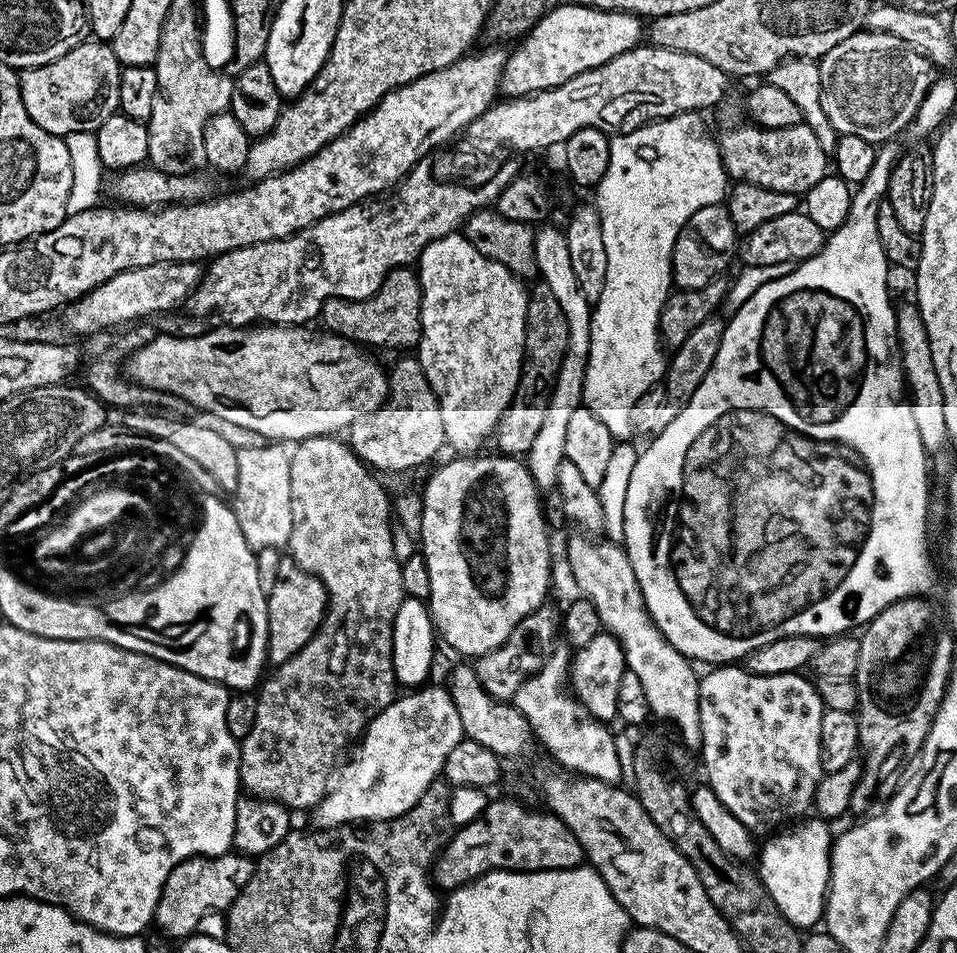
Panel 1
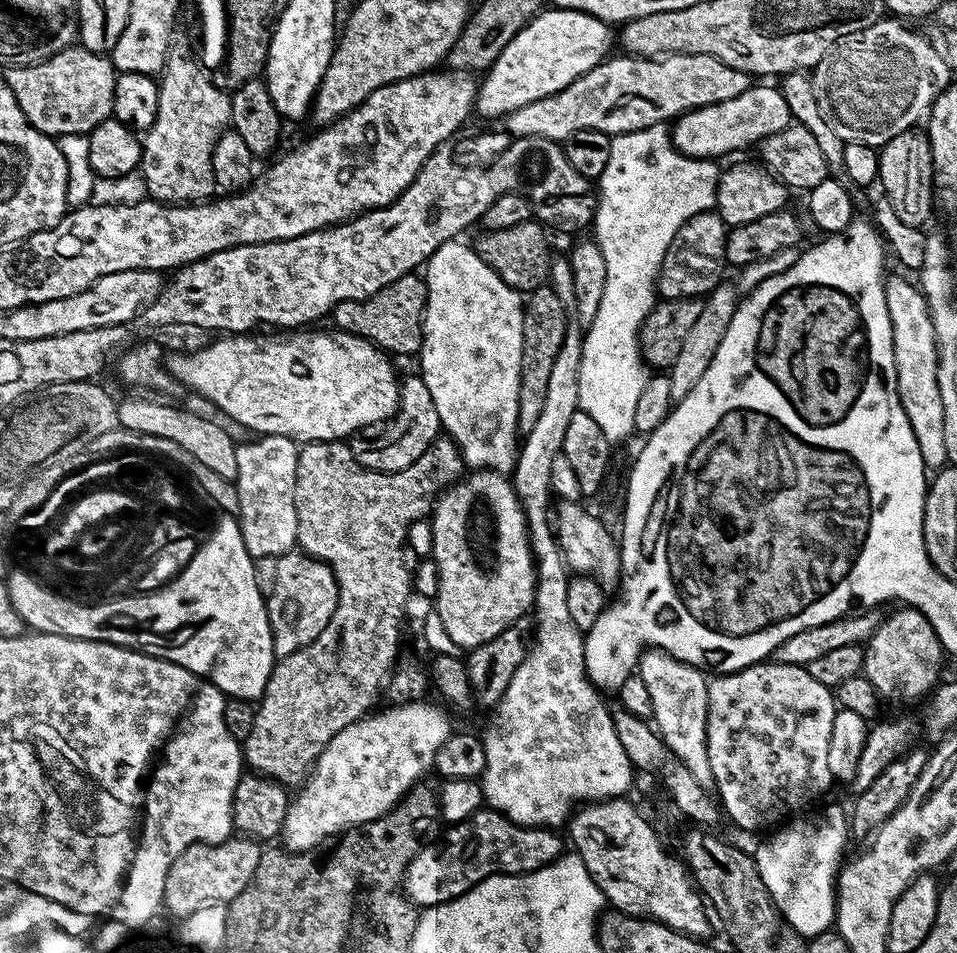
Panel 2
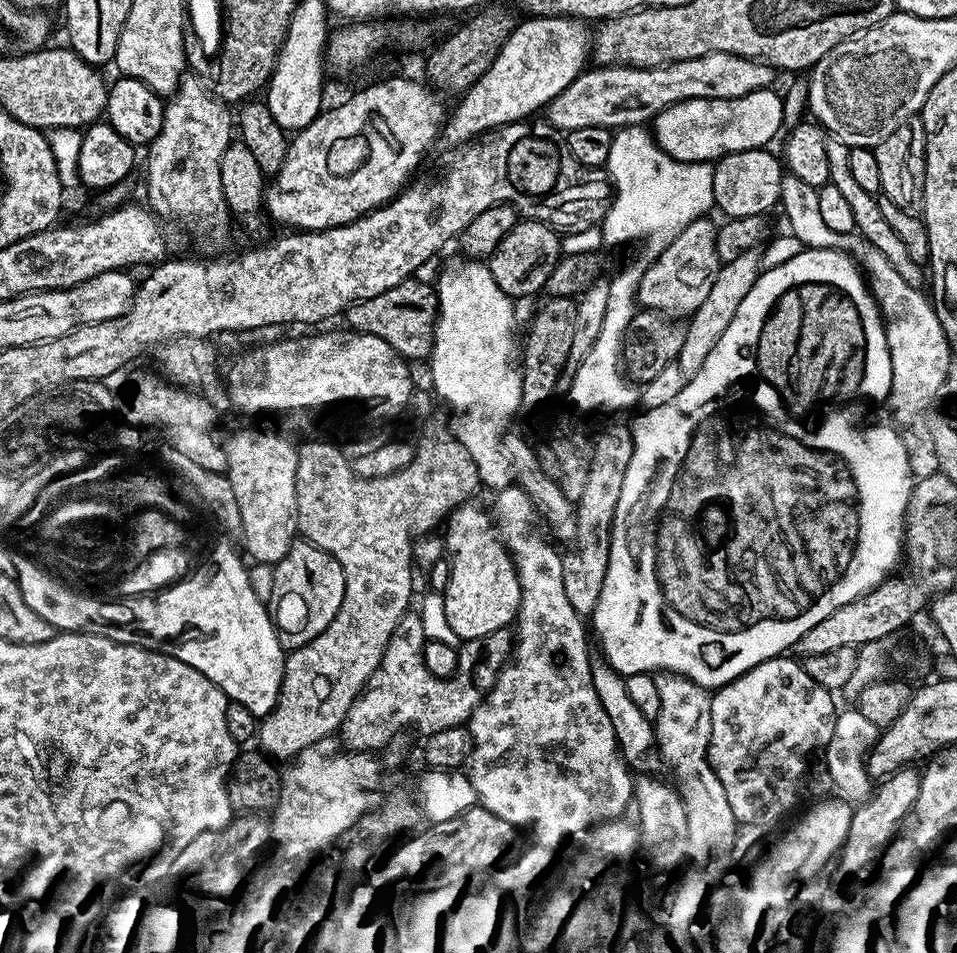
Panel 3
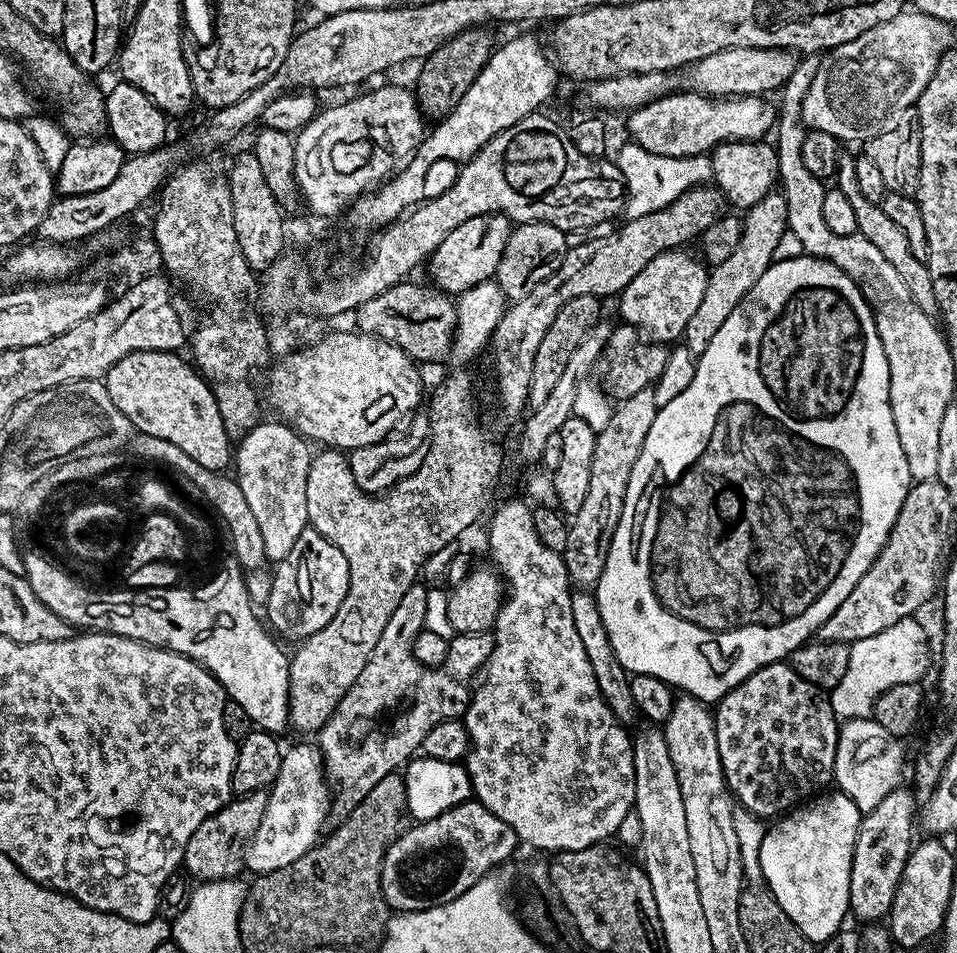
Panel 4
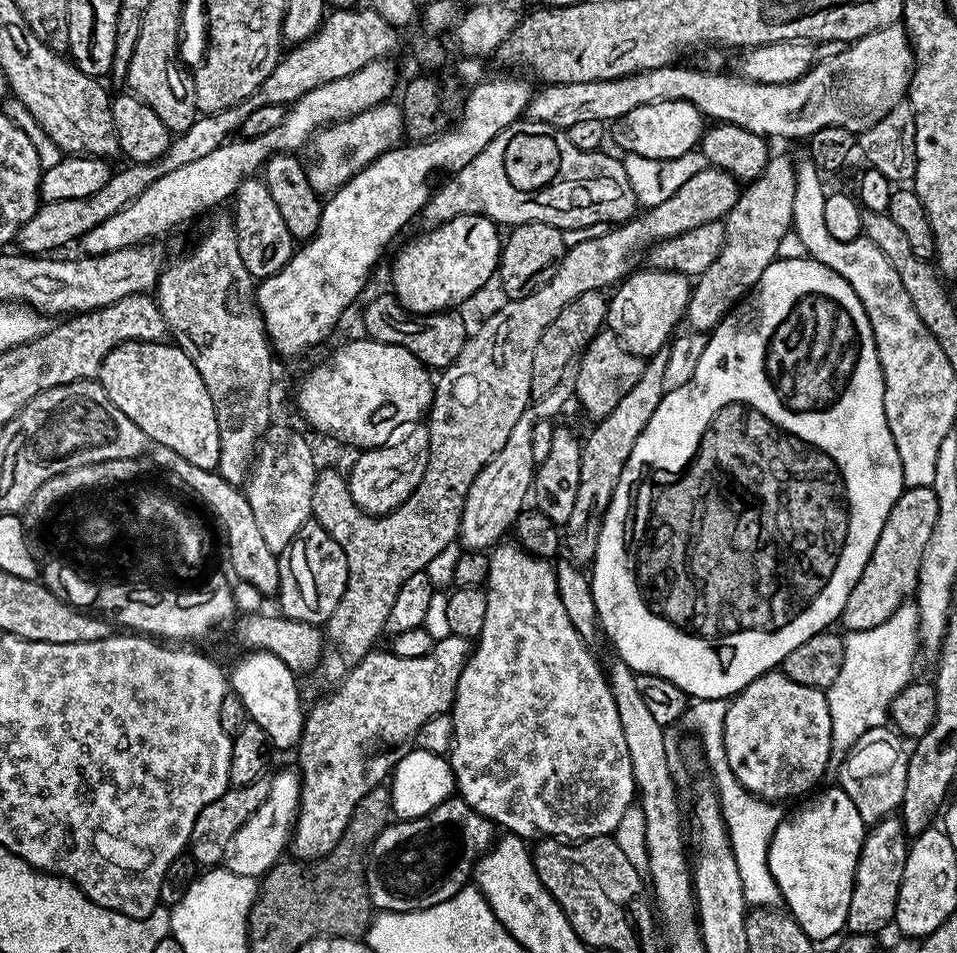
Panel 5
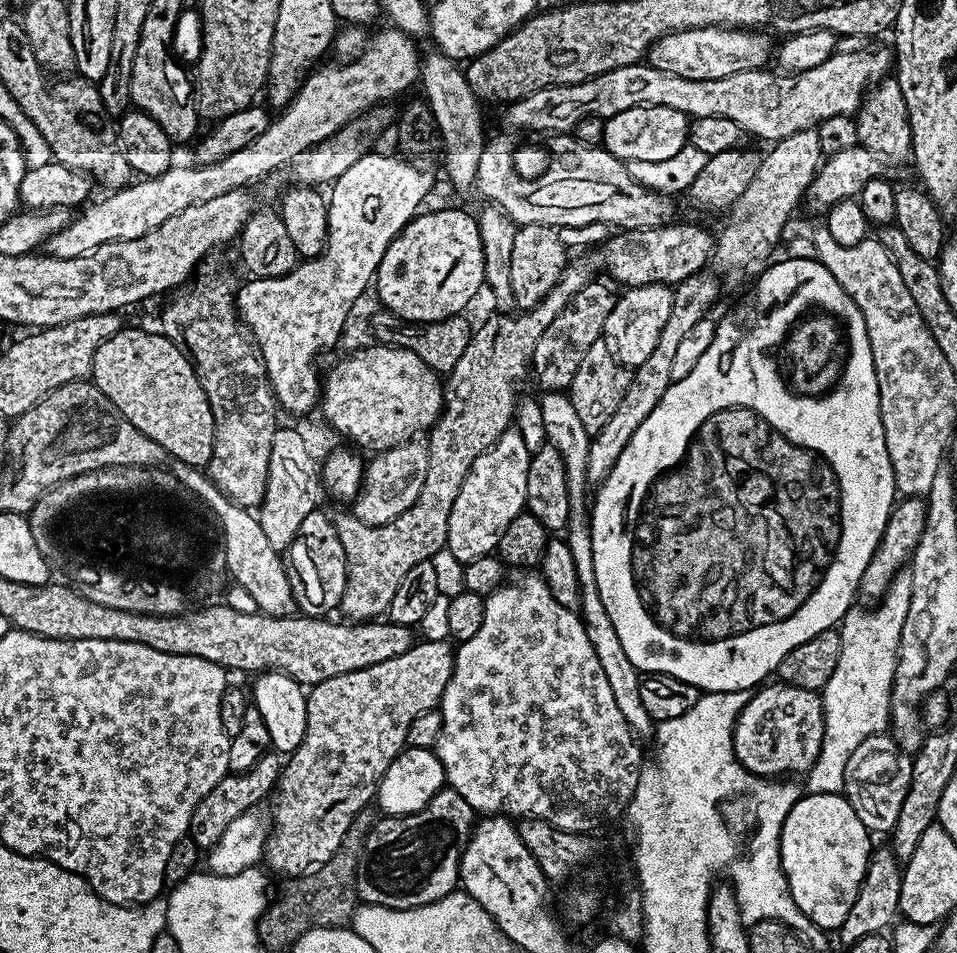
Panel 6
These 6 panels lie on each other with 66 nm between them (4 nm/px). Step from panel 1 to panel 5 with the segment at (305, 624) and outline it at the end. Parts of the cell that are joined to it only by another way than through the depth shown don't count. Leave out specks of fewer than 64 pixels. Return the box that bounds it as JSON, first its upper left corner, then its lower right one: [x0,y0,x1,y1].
[279,518,348,625]

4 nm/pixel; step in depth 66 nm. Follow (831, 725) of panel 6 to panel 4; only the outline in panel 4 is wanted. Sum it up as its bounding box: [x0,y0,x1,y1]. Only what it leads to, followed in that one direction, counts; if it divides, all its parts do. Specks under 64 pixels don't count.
[830,615,934,721]

